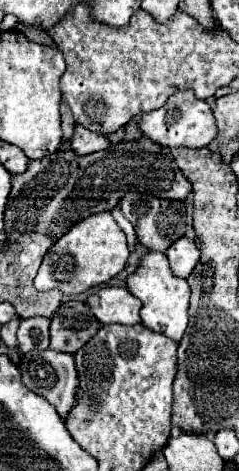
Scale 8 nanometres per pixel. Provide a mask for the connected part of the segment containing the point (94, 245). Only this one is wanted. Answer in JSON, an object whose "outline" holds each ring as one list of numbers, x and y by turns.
{"outline":[[110,213,92,215,80,223,76,223,50,251,44,255,40,271,34,279,34,287,38,291,58,289,66,295,80,295,92,287,108,283,114,275,118,275,128,261,126,235,114,221]]}

